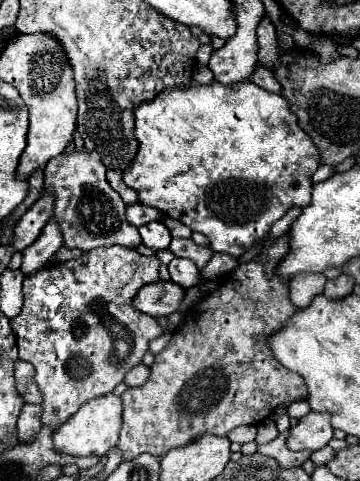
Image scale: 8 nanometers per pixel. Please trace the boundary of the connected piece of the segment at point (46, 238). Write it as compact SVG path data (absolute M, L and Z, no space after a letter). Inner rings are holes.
M50 219L42 233L38 235L38 239L34 243L30 243L22 253L24 253L24 263L22 263L22 271L24 275L32 275L36 271L40 271L48 259L62 247L62 233L60 233L60 225L56 225L56 219Z

